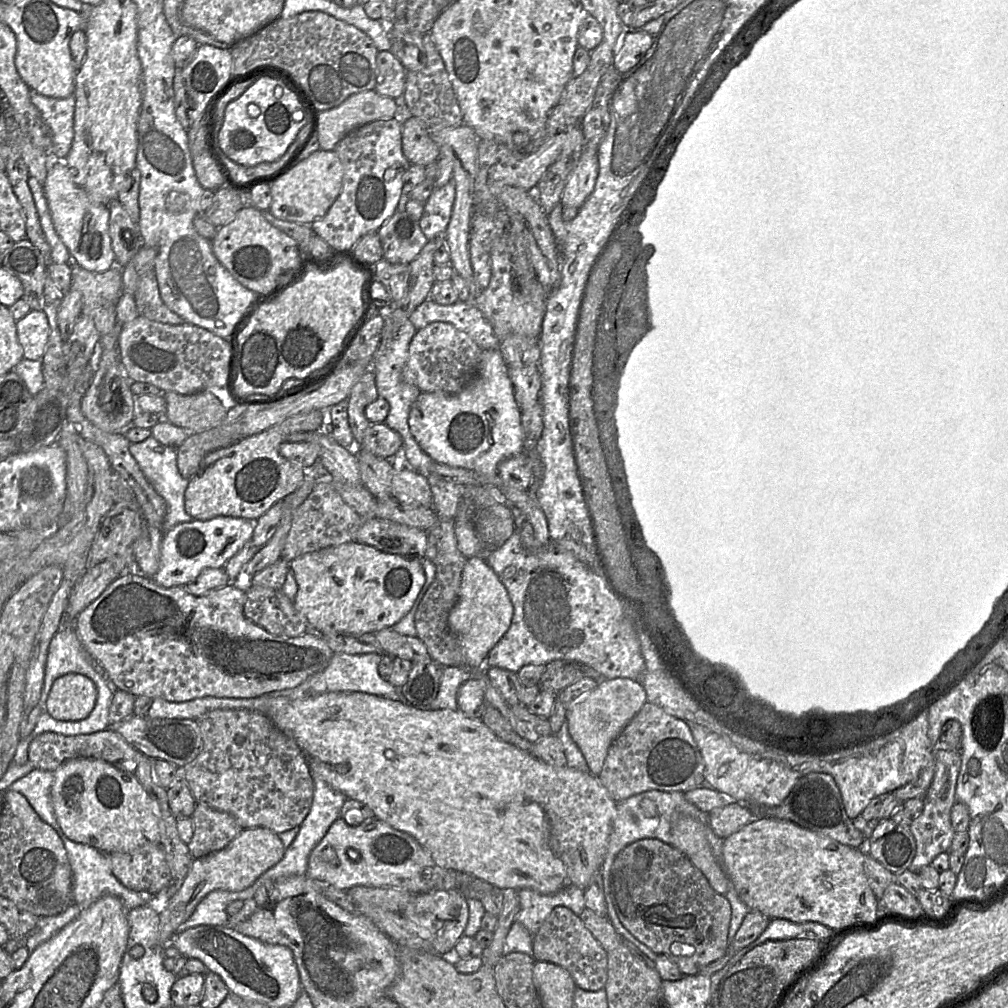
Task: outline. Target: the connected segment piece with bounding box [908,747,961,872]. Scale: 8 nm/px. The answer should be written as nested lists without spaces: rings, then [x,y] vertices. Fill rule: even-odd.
[[[937,747],[934,752],[934,760],[935,773],[923,797],[923,810],[919,816],[911,821],[909,826],[916,843],[914,858],[908,867],[908,870],[911,872],[918,872],[924,866],[930,865],[937,855],[949,851],[954,835],[950,821],[950,812],[956,802],[955,789],[961,766],[960,752]]]

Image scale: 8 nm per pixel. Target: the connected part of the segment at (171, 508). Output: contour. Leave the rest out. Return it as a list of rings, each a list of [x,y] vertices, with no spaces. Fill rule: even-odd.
[[[151,435],[140,443],[130,444],[129,450],[147,480],[166,501],[167,513],[162,525],[163,533],[165,534],[180,523],[194,521],[192,516],[185,510],[185,491],[188,487],[189,479],[184,478],[178,470],[177,449],[161,444]]]

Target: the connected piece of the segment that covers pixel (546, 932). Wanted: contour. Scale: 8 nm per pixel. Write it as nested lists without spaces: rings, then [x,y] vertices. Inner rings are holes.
[[[555,907],[533,937],[533,957],[565,968],[575,984],[587,991],[605,988],[608,977],[607,951],[585,927],[581,918],[569,908]]]

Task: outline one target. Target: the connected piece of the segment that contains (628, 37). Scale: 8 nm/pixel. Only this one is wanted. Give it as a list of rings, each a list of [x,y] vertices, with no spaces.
[[[626,30],[613,60],[614,69],[624,74],[632,69],[651,47],[653,36],[641,30]]]

